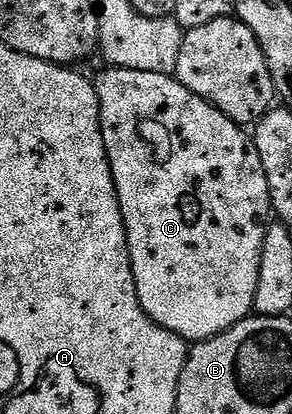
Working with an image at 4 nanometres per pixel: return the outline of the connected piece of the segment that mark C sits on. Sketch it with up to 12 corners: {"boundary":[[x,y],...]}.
{"boundary":[[106,68],[100,128],[144,312],[254,314],[268,176],[177,77]]}

